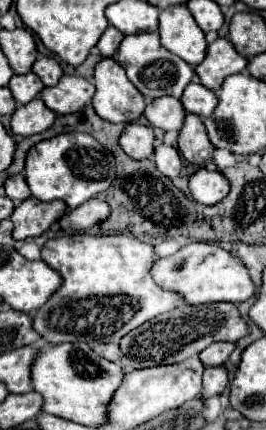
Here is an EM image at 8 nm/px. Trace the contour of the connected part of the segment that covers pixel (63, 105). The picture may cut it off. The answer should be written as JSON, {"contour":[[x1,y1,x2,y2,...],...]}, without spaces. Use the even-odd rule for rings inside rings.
{"contour":[[64,75,58,81,58,85,44,87,40,97,48,109,52,109,58,115,66,115,82,111,84,105,92,99,92,95,94,95,94,85,90,81,74,75]]}

